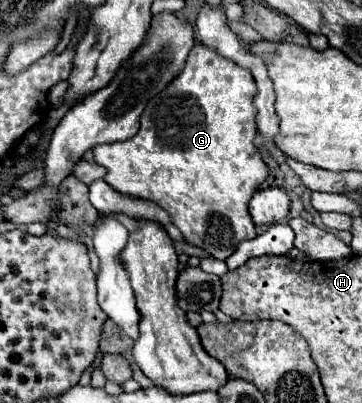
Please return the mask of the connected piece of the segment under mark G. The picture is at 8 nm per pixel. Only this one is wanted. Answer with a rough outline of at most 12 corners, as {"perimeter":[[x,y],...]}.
{"perimeter":[[196,42],[140,132],[96,146],[154,200],[226,260],[256,236],[268,176],[256,82]]}

